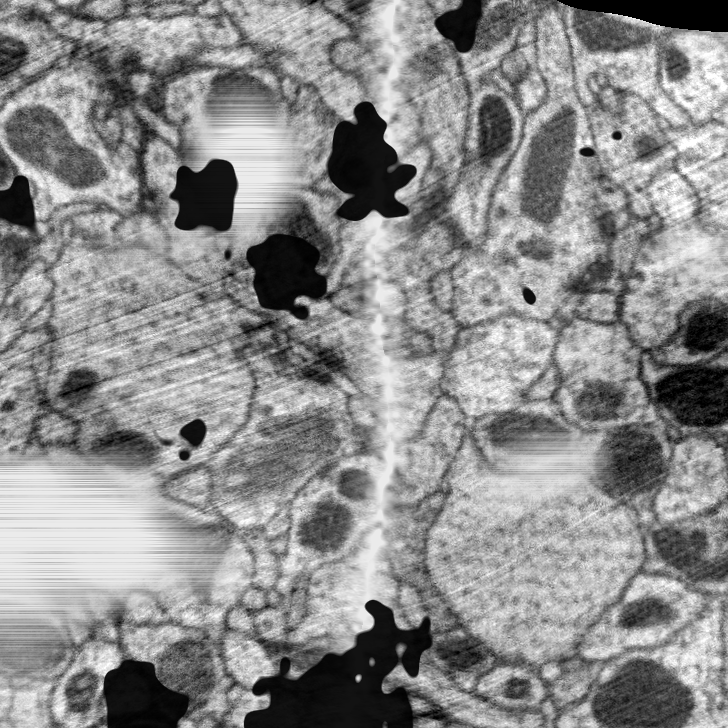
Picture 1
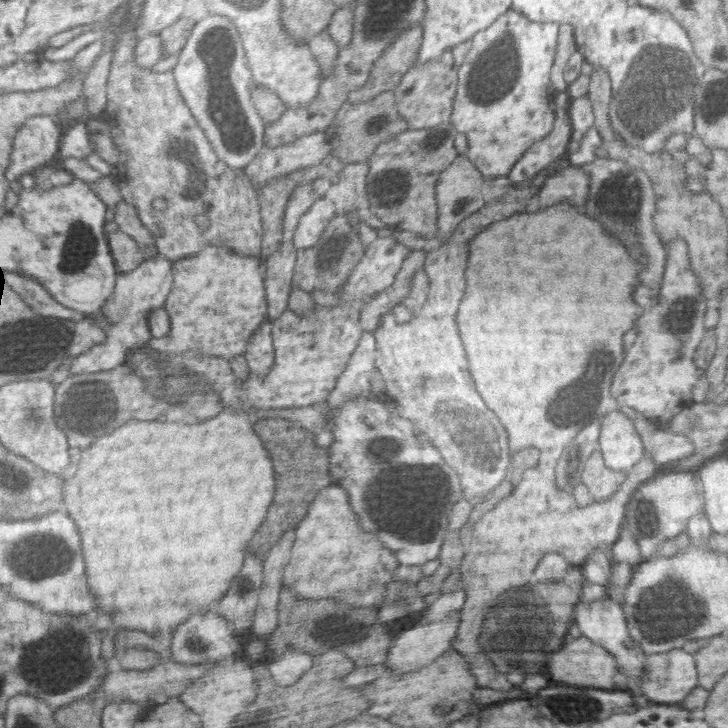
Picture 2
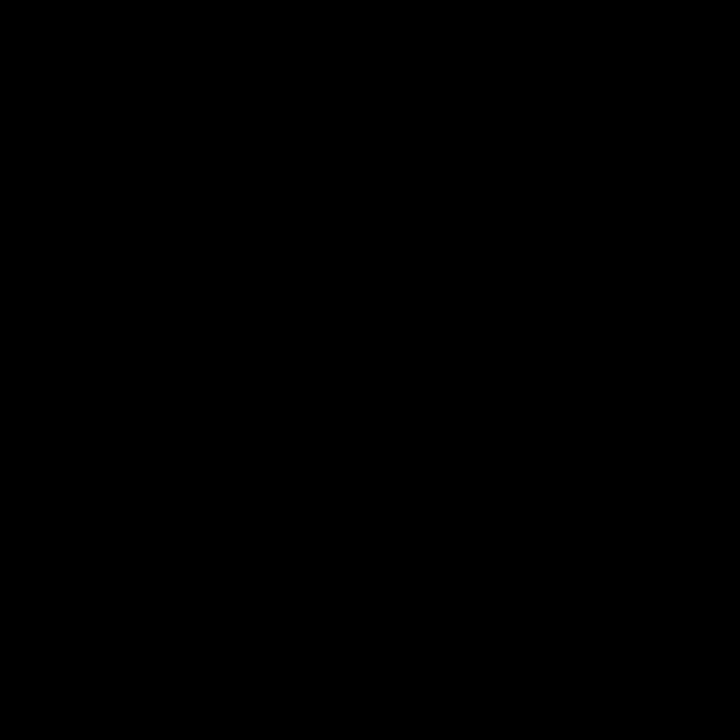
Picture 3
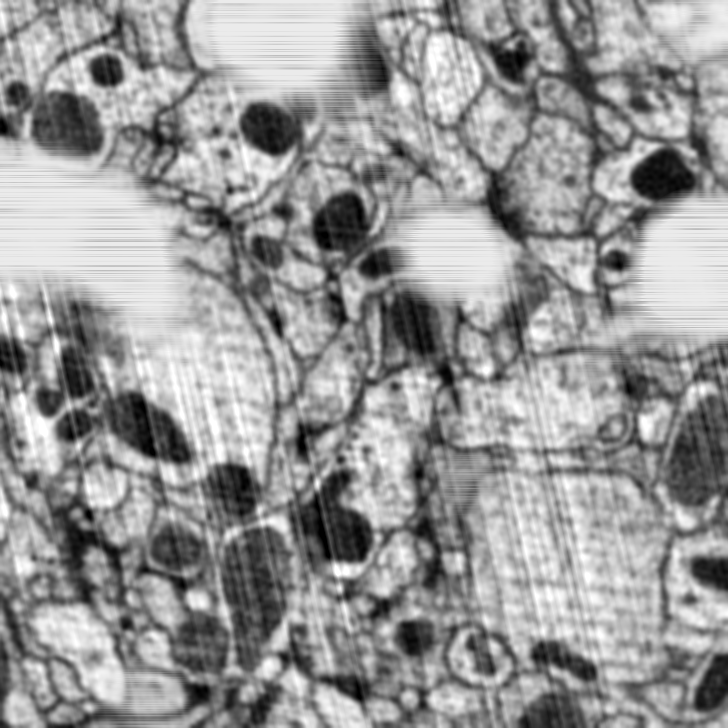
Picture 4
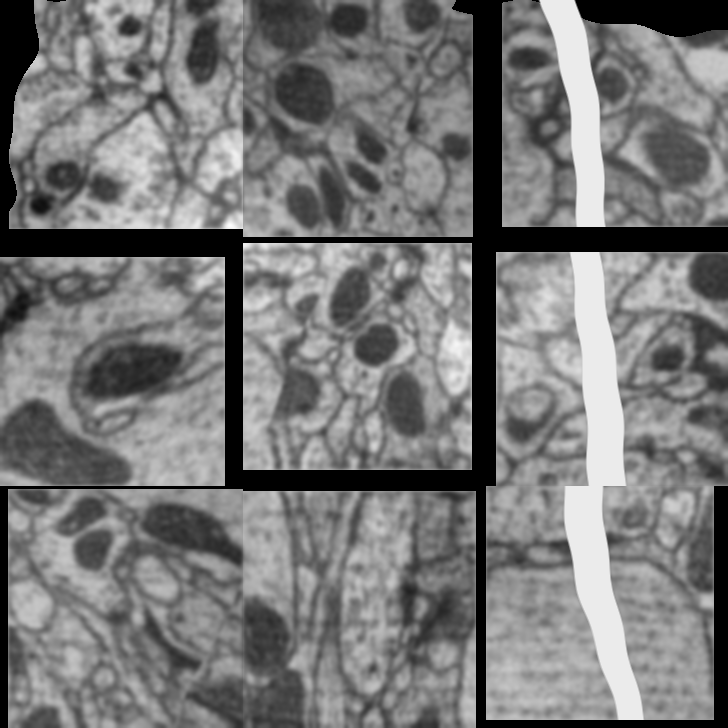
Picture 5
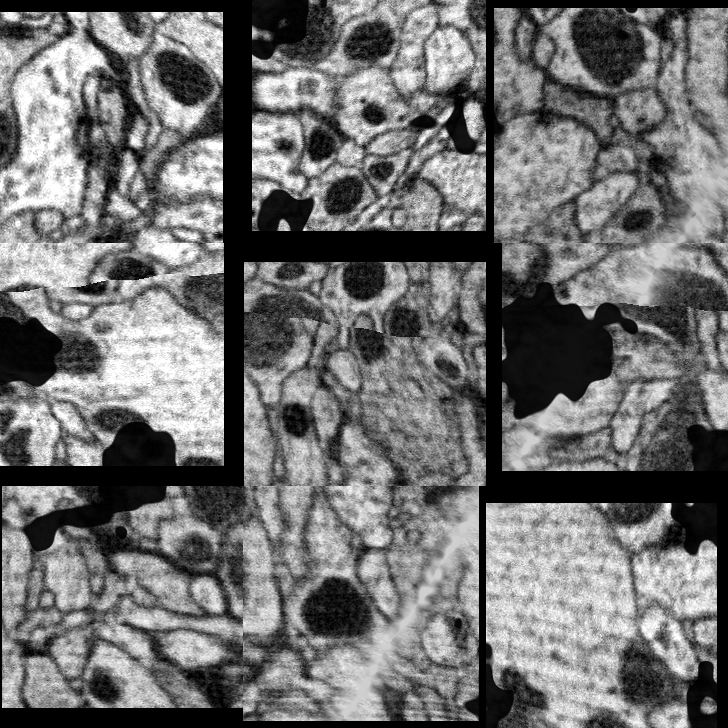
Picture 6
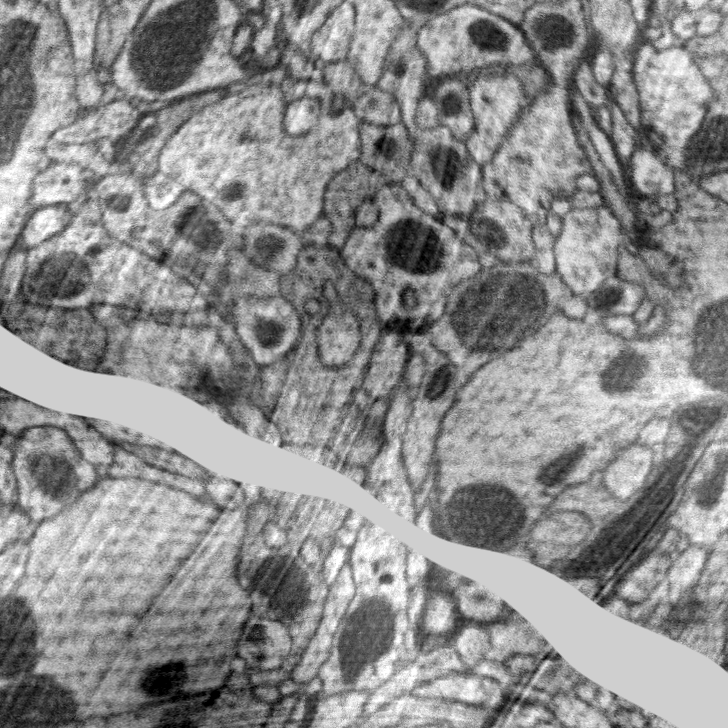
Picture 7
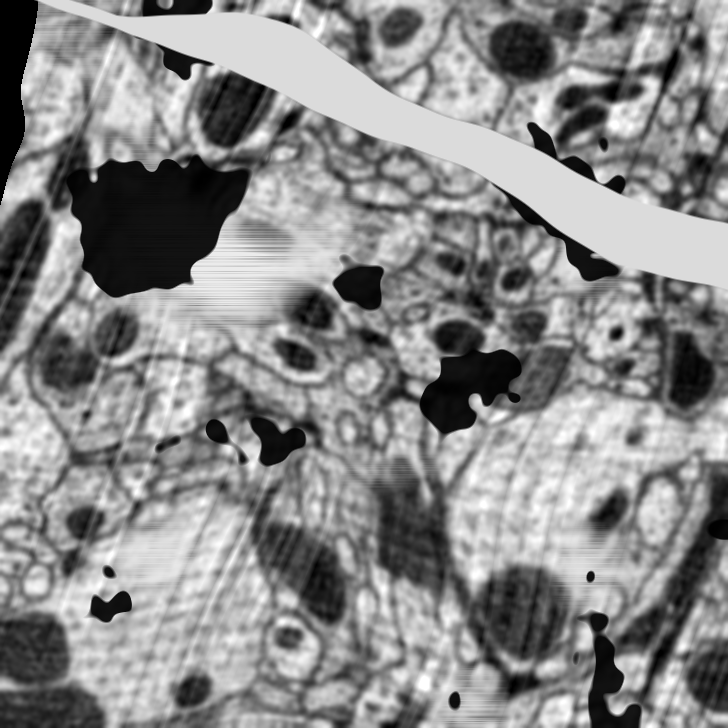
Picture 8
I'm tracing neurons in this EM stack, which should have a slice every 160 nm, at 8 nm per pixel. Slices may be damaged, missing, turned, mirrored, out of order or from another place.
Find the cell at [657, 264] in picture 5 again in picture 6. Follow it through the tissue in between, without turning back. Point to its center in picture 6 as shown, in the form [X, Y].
[683, 152]

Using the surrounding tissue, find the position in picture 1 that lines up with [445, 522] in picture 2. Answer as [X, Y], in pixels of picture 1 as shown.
[284, 551]

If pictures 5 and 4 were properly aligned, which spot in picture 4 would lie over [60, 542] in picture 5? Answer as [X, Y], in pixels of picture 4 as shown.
[36, 432]

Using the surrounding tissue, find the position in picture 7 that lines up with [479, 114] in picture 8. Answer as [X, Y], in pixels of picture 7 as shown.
[391, 52]

